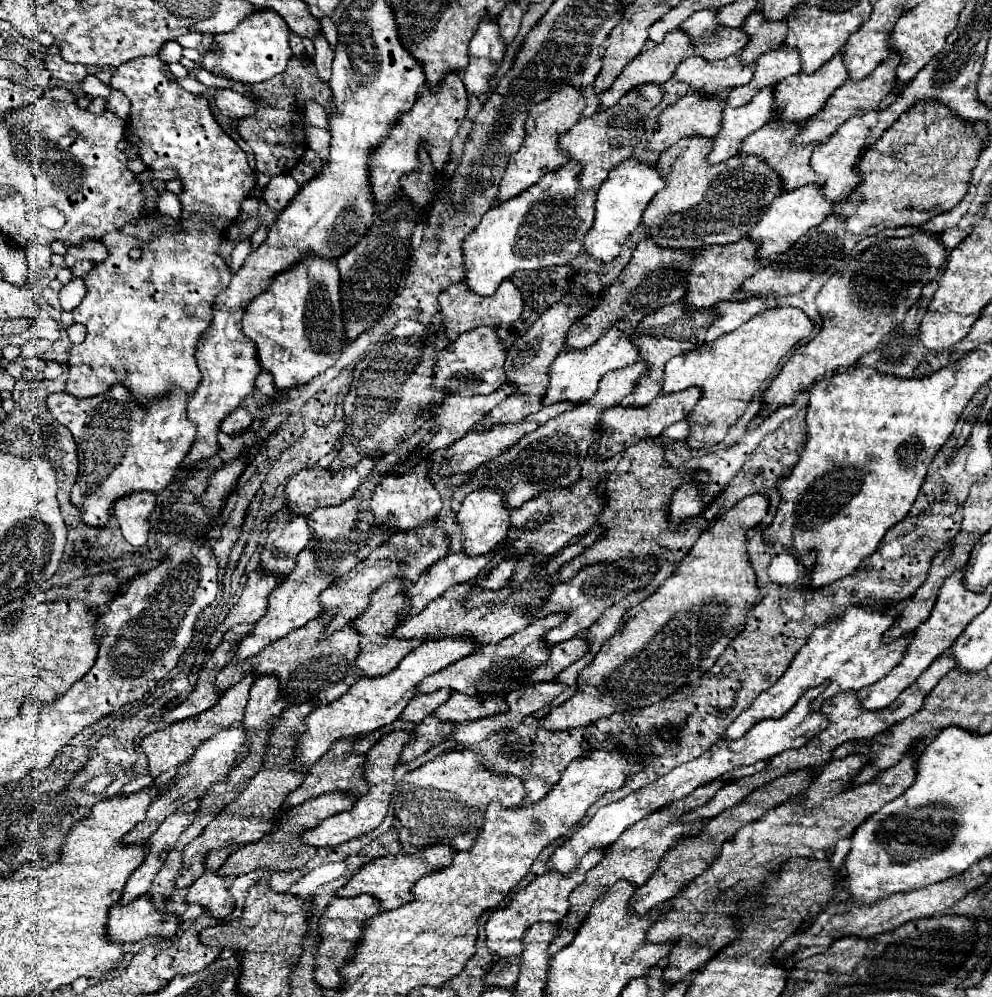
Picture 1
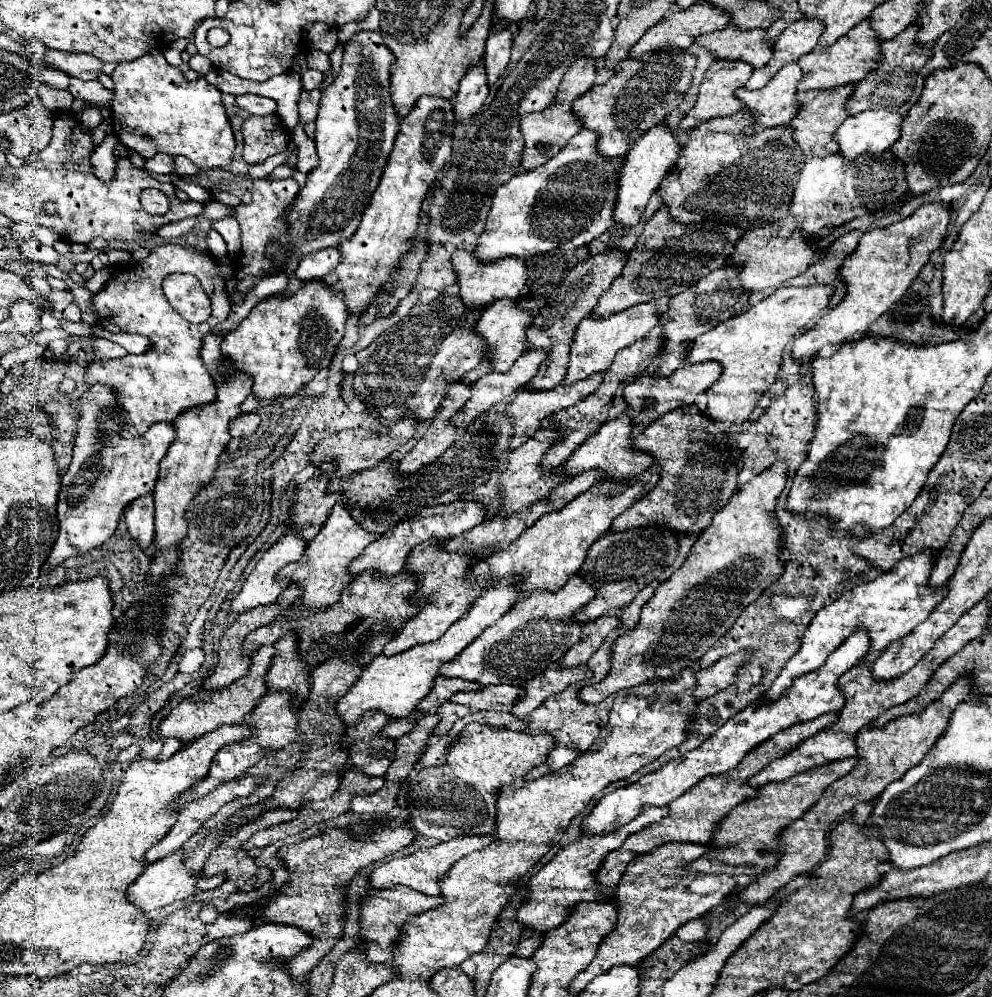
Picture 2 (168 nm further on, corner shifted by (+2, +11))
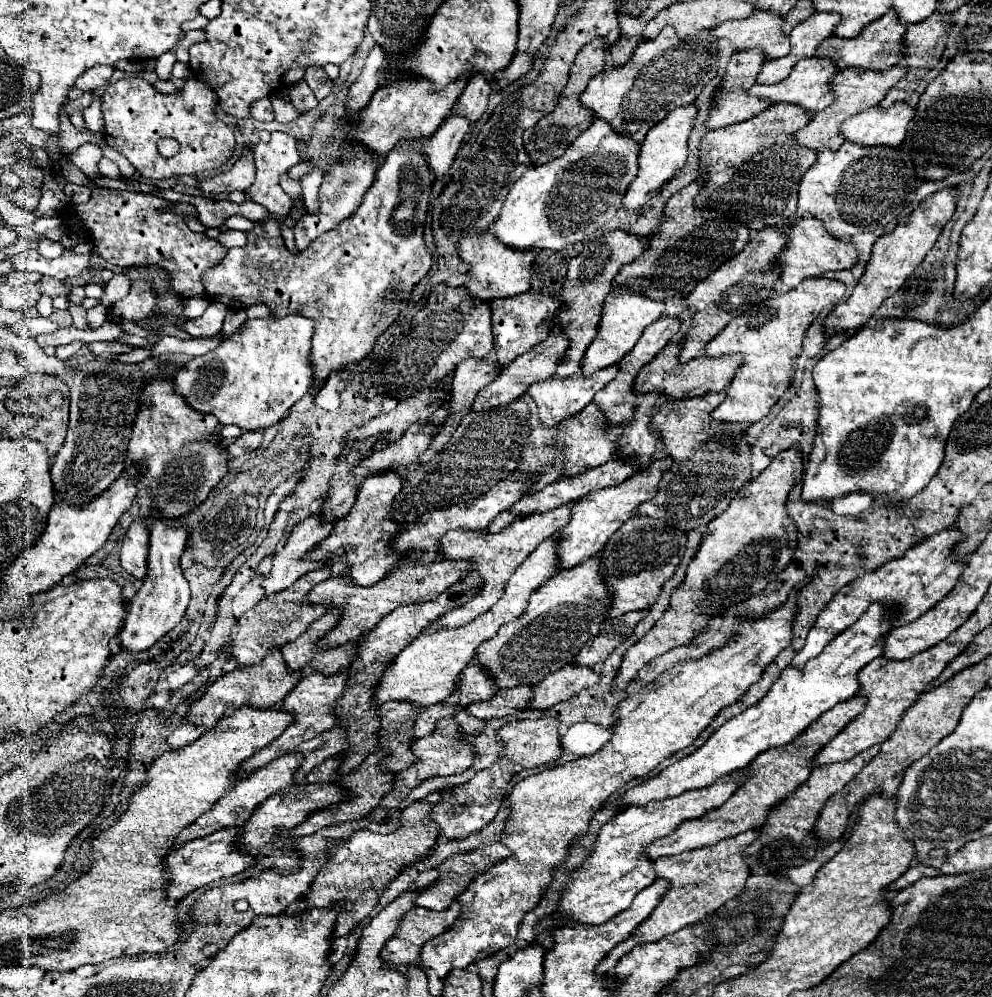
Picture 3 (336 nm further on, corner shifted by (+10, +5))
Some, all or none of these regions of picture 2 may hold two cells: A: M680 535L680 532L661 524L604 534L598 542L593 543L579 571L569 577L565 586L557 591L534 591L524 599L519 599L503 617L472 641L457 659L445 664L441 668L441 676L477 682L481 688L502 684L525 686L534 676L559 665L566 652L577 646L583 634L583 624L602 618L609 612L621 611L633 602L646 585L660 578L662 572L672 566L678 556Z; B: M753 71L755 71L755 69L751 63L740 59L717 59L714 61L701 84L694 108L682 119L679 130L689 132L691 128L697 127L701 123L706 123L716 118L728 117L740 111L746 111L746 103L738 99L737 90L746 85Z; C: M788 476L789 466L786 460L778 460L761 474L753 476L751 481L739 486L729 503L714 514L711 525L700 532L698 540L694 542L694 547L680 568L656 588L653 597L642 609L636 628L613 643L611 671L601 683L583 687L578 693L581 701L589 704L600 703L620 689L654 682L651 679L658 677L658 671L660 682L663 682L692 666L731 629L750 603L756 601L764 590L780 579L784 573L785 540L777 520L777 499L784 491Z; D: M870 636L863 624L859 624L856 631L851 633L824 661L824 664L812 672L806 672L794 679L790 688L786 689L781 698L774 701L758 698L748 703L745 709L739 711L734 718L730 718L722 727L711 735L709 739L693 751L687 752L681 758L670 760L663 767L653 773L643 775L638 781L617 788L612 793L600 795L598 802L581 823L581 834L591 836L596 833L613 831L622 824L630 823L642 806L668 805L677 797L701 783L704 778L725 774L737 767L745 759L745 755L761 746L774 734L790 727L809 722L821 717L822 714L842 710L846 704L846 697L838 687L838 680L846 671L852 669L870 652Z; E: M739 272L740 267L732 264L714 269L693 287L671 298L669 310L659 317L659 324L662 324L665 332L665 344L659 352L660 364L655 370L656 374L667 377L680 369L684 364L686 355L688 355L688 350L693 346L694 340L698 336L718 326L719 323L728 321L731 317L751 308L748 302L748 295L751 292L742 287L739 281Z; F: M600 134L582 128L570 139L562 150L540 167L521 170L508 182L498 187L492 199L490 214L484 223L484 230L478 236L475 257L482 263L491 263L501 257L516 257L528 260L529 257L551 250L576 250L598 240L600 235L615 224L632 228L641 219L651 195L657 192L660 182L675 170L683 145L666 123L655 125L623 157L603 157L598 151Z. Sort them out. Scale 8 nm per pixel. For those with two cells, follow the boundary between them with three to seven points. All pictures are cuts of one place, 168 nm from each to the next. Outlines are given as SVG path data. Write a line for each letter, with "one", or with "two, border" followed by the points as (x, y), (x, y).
A: two, border (577, 574), (589, 582), (597, 592), (576, 613), (576, 616), (583, 623)
B: one
C: one
D: one
E: one
F: two, border (623, 158), (618, 173), (616, 204), (612, 213), (615, 223)

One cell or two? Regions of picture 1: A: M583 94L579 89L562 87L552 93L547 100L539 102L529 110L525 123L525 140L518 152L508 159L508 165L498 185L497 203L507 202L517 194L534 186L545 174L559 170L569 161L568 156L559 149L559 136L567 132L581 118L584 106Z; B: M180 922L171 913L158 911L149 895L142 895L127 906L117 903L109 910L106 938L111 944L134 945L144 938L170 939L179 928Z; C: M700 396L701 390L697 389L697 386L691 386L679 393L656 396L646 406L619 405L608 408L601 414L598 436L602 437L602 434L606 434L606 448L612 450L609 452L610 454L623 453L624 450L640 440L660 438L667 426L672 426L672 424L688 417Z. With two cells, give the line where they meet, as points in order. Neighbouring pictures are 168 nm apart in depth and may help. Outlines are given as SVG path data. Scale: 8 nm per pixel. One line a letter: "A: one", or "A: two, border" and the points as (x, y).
A: one
B: one
C: one

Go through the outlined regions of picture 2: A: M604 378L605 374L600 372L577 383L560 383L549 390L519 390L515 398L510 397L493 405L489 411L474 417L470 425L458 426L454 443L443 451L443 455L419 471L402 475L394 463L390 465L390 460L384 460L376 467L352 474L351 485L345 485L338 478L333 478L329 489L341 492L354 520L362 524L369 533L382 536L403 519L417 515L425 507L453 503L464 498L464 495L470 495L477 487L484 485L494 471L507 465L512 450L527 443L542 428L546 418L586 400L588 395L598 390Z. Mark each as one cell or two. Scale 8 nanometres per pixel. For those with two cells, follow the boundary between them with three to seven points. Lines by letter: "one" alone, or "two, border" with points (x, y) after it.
A: two, border (513, 398), (504, 409), (504, 415), (511, 422), (514, 430), (508, 445), (512, 449)

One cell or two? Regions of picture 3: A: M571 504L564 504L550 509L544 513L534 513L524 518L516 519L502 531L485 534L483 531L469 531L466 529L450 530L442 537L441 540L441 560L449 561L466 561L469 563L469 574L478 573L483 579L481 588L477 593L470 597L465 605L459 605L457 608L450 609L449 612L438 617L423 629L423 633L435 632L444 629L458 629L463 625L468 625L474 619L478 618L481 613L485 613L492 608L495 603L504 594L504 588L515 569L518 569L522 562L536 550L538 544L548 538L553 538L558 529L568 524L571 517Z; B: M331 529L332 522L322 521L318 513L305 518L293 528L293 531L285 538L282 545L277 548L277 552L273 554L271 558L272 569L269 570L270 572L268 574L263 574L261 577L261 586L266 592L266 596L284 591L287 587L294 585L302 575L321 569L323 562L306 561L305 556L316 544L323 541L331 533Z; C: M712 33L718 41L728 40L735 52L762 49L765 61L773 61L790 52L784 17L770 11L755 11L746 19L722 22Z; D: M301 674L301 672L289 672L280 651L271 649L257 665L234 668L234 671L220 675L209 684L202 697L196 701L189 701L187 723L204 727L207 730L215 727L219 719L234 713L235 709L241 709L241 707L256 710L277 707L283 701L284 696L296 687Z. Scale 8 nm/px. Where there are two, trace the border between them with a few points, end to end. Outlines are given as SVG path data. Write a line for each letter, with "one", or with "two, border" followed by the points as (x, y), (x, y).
A: one
B: one
C: one
D: one

